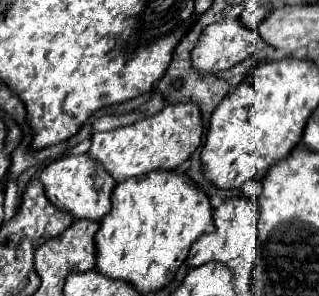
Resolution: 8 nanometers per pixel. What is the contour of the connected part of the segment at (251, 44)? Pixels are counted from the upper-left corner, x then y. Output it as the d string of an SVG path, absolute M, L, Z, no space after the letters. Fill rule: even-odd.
M229 19L229 21L213 23L213 25L209 25L203 31L203 35L199 39L199 45L191 51L193 69L199 75L219 75L221 71L229 71L231 67L239 65L241 61L245 61L247 57L251 57L255 53L257 39L259 39L257 31L245 27L239 19Z

